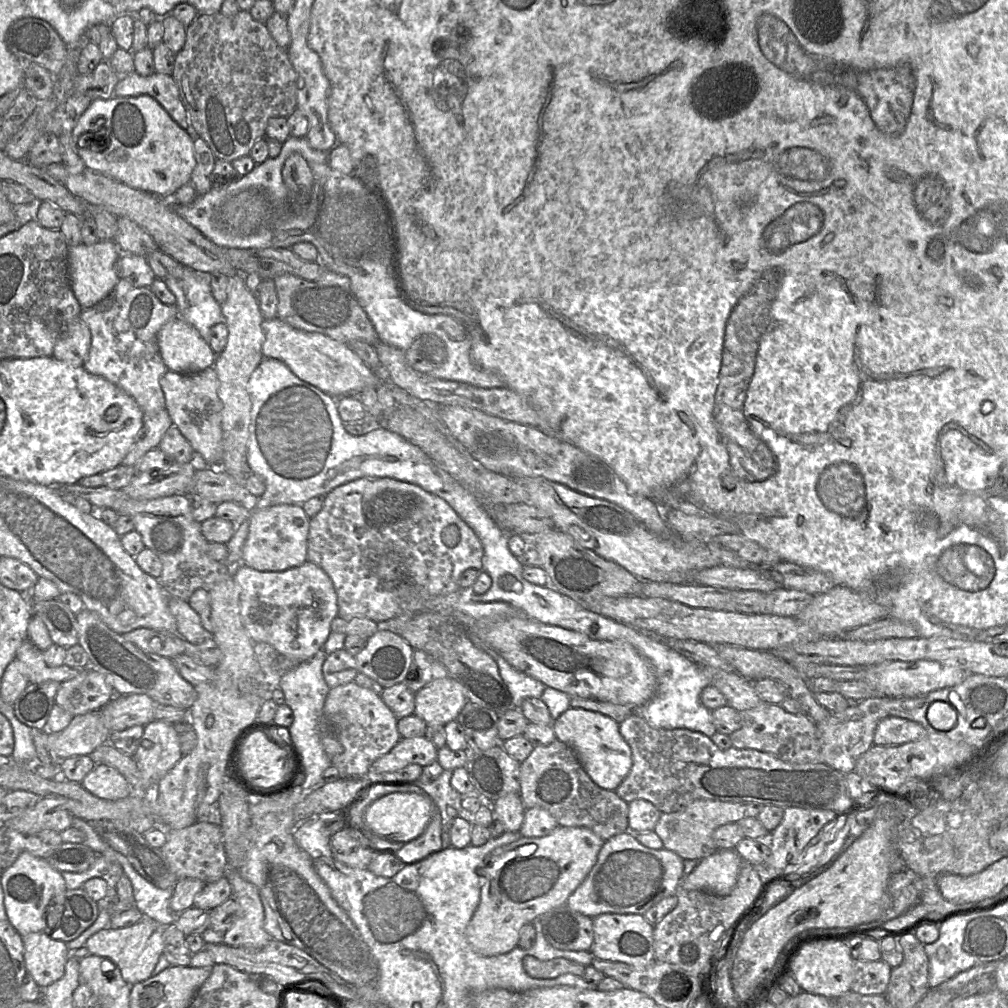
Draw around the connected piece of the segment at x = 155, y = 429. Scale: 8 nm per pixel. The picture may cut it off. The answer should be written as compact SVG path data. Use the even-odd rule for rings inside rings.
M162 409L155 414L146 414L144 423L135 442L120 465L135 466L151 449L157 448L163 435L173 424L167 409Z

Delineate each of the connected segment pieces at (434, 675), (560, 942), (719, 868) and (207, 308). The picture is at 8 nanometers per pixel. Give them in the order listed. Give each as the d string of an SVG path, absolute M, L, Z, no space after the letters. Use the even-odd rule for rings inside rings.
M414 650L413 662L404 684L416 694L431 681L447 676L448 672L442 663L422 650Z
M566 904L551 909L539 920L548 943L559 950L590 951L594 942L593 918L571 910Z
M718 849L698 862L681 887L717 896L730 894L737 883L742 858L734 849Z
M185 268L181 278L161 279L176 298L178 316L193 326L209 343L211 327L223 322L221 305L214 299L208 275Z

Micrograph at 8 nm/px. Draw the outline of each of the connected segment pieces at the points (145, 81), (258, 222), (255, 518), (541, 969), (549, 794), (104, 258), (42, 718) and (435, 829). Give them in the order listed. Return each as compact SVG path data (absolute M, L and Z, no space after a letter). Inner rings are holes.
M133 72L120 77L114 89L118 97L149 95L153 97L184 130L191 130L180 91L172 75L154 72L150 76L141 76Z
M285 146L281 148L280 153L276 157L268 157L264 162L256 164L251 172L248 174L237 177L235 180L230 182L227 185L221 187L212 187L207 193L203 195L197 195L193 202L186 205L174 205L175 212L182 217L185 221L187 221L190 225L198 229L207 239L213 242L215 245L222 248L237 248L237 249L266 249L266 248L291 248L294 244L299 242L309 242L313 244L318 251L318 263L322 265L324 269L330 270L337 274L345 275L350 279L351 288L353 293L355 294L359 304L364 309L369 319L371 320L380 341L387 343L391 346L399 348L403 351L406 351L412 344L412 342L423 334L434 334L438 336L445 344L447 350L447 358L444 363L431 370L426 376L431 378L437 378L442 380L451 380L451 381L459 381L467 384L471 384L473 386L481 387L481 388L503 388L507 387L505 381L502 377L490 370L486 370L478 367L474 364L471 358L471 338L465 329L465 327L454 317L449 315L429 315L425 313L421 313L413 308L411 308L406 301L403 299L402 294L400 292L398 279L392 270L392 265L394 263L398 264L396 261L396 244L393 235L393 227L390 219L390 213L386 205L386 201L384 199L378 198L372 191L370 191L361 179L345 175L340 173L337 170L332 169L327 163L316 163L316 162L307 162L311 171L313 173L314 182L311 187L311 195L309 196L309 192L292 192L290 191L286 185L284 184L282 177L282 169L285 164L285 161L289 157L290 154L296 153L295 148L291 148L291 146Z
M279 504L253 510L249 532L242 549L241 563L258 571L280 572L307 561L310 519L300 504Z
M527 956L523 965L526 973L537 979L557 978L563 974L573 974L582 978L585 972L585 966L563 958L540 961L533 956Z
M556 739L546 746L536 746L520 765L520 796L526 809L535 807L549 811L559 826L585 827L603 840L626 832L628 828L628 803L615 791L598 786L586 773L573 749Z
M98 241L89 246L81 243L68 248L70 286L82 309L94 306L113 290L119 280L115 265L121 253L115 241Z
M56 681L29 683L13 703L14 714L23 724L43 730L60 687Z
M434 804L434 814L424 832L416 839L403 844L395 855L404 864L412 864L440 850L442 850L441 815Z

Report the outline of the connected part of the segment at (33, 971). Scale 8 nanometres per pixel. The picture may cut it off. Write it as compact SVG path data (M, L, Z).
M45 932L23 936L27 973L42 989L61 979L70 950L65 942L54 940Z

